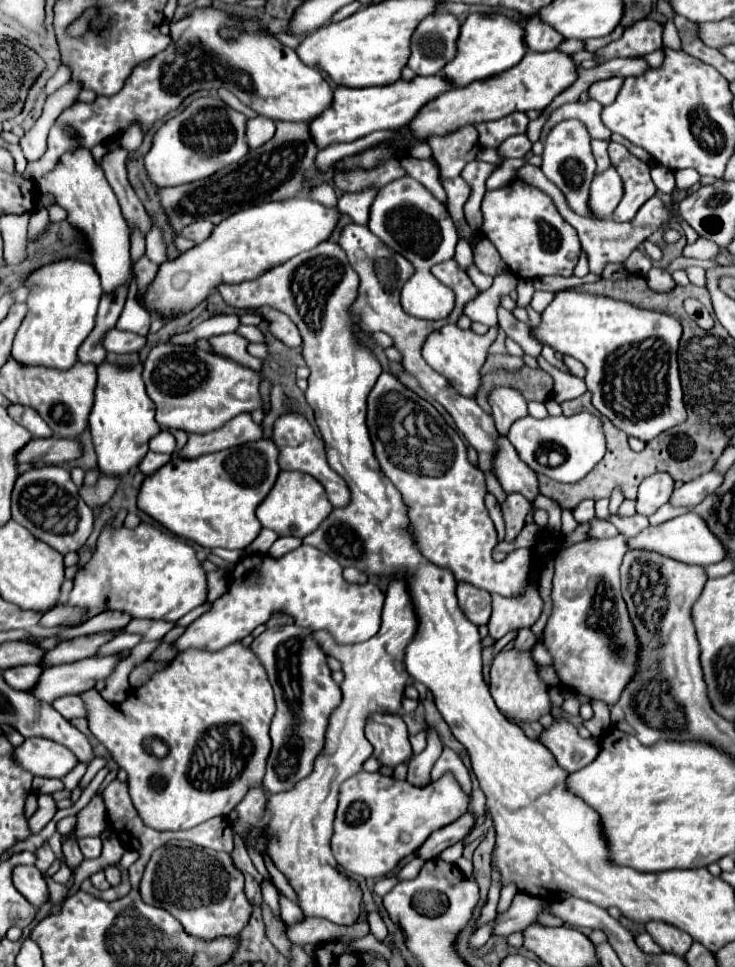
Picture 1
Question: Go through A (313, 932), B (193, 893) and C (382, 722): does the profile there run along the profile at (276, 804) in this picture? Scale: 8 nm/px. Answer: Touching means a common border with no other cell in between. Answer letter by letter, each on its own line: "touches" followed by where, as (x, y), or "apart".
A: touches (332, 921)
B: apart
C: touches (365, 725)

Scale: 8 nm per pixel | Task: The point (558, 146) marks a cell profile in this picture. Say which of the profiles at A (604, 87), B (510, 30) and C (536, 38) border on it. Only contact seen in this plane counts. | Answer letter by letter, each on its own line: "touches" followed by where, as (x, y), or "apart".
A: apart
B: apart
C: apart

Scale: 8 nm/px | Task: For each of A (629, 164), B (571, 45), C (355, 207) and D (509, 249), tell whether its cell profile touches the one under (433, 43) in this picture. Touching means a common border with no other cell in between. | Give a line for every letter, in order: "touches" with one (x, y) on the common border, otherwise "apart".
A: apart
B: apart
C: apart
D: apart

